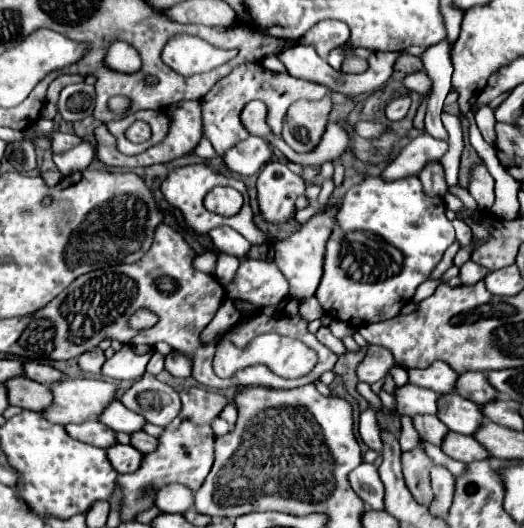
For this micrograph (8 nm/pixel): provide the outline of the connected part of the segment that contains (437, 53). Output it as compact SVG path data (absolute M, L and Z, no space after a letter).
M444 38L442 42L427 48L421 55L421 60L426 68L426 72L432 80L432 92L430 102L428 102L428 112L426 112L426 132L436 136L436 138L448 138L446 128L442 126L440 114L444 108L446 94L450 92L452 86L452 48L454 44Z

